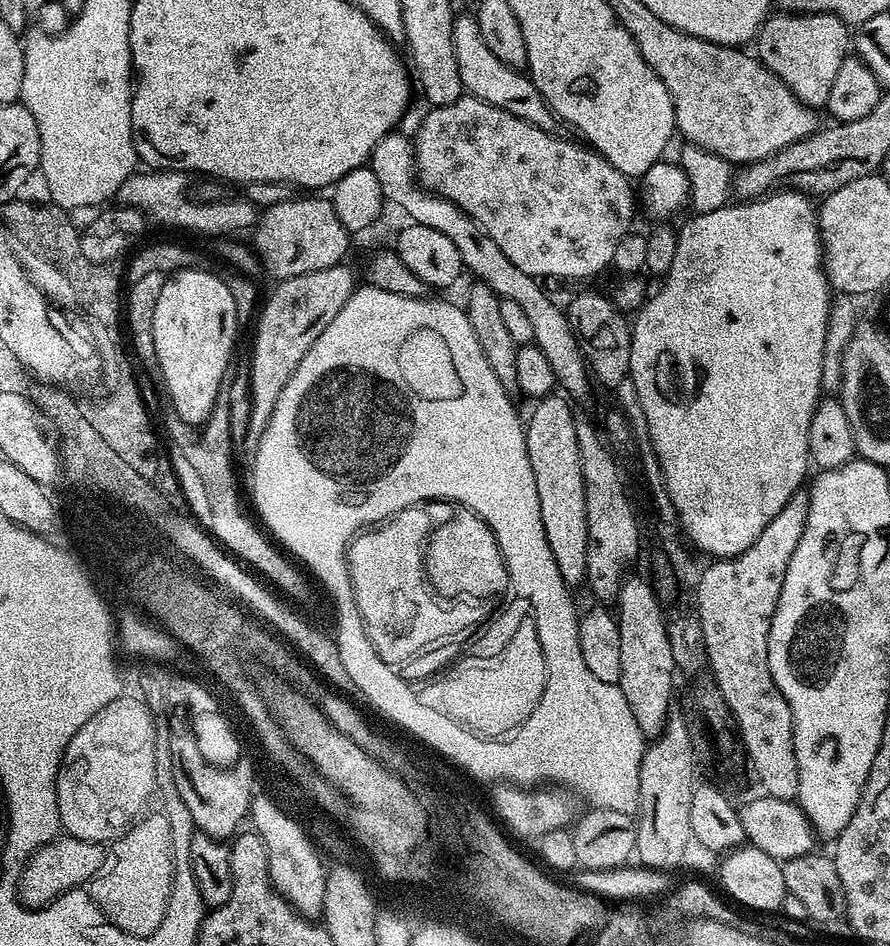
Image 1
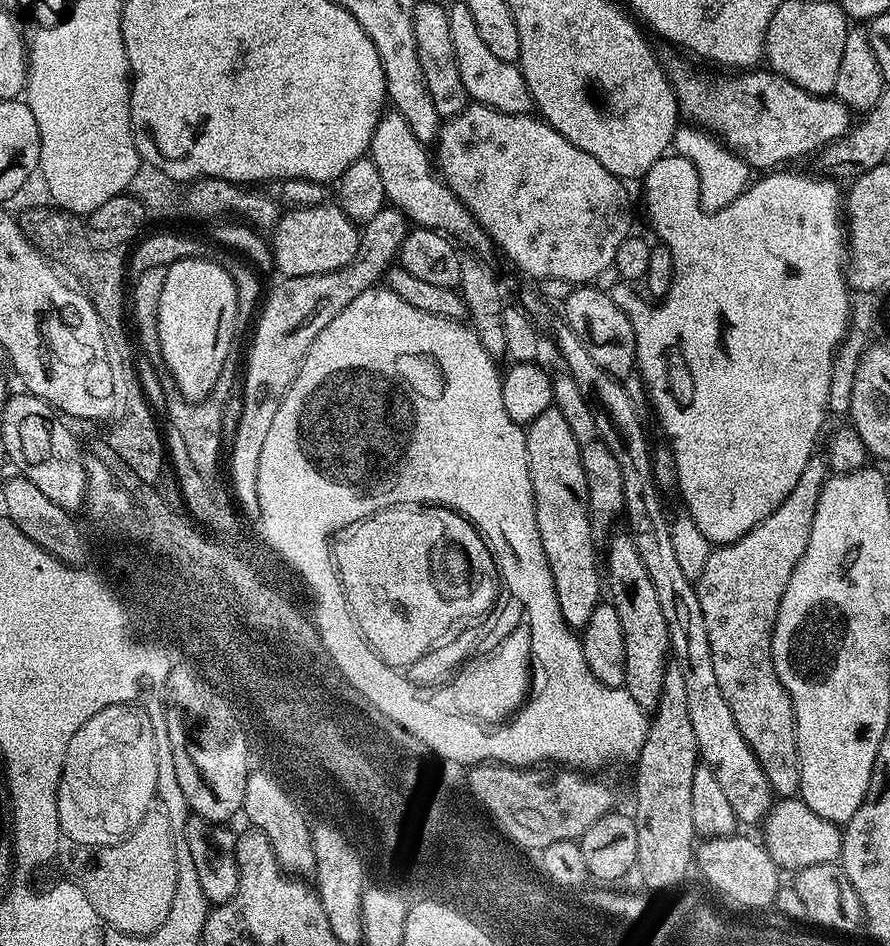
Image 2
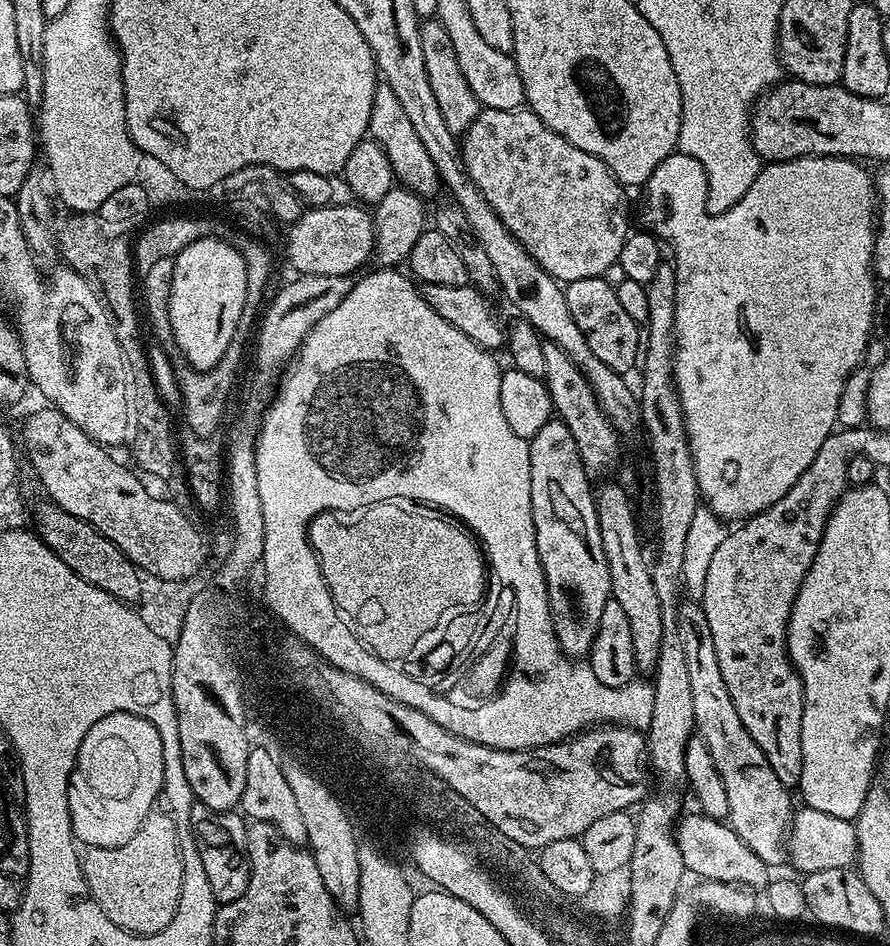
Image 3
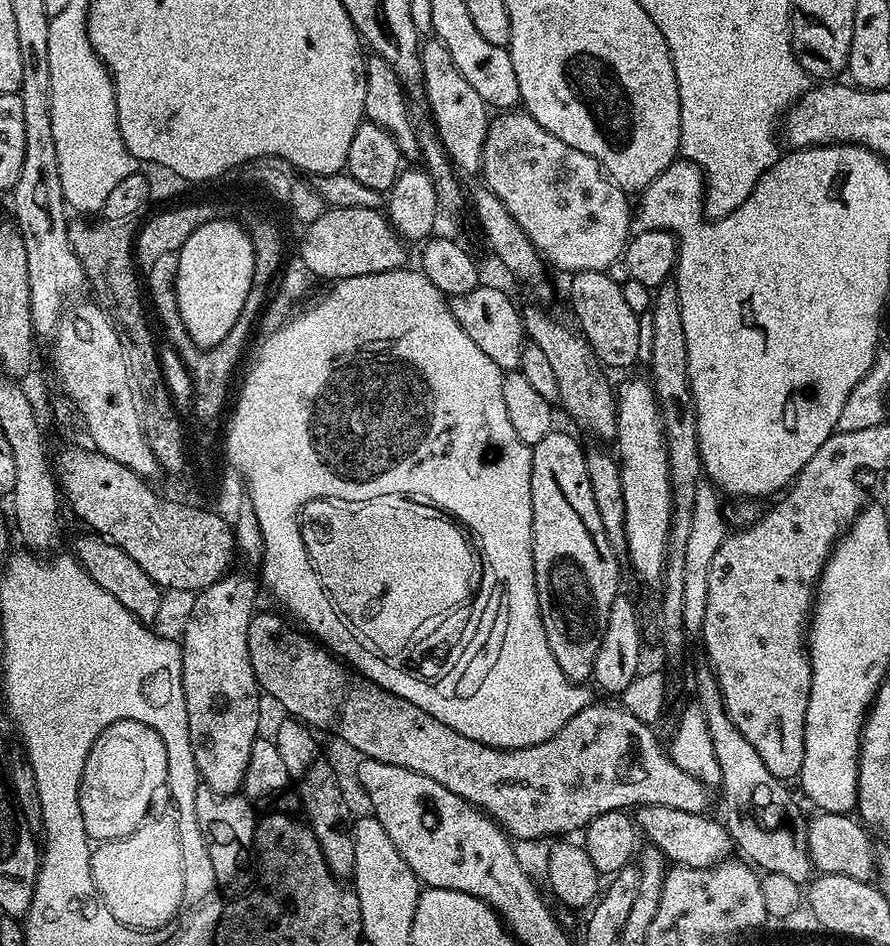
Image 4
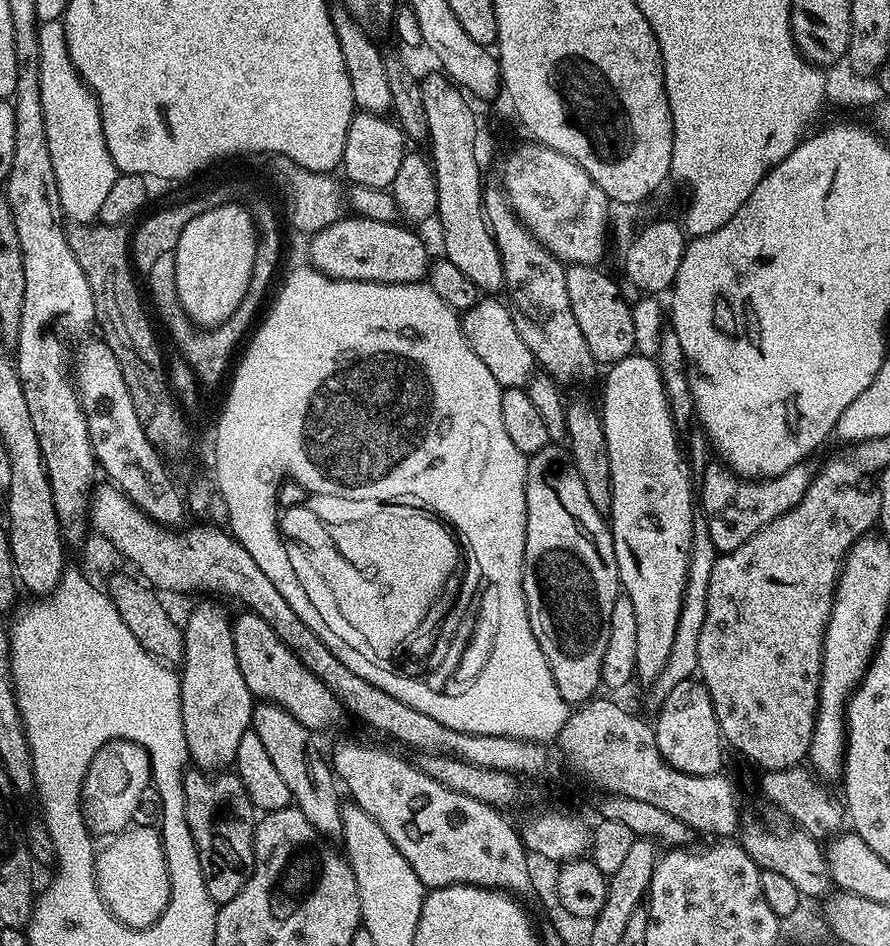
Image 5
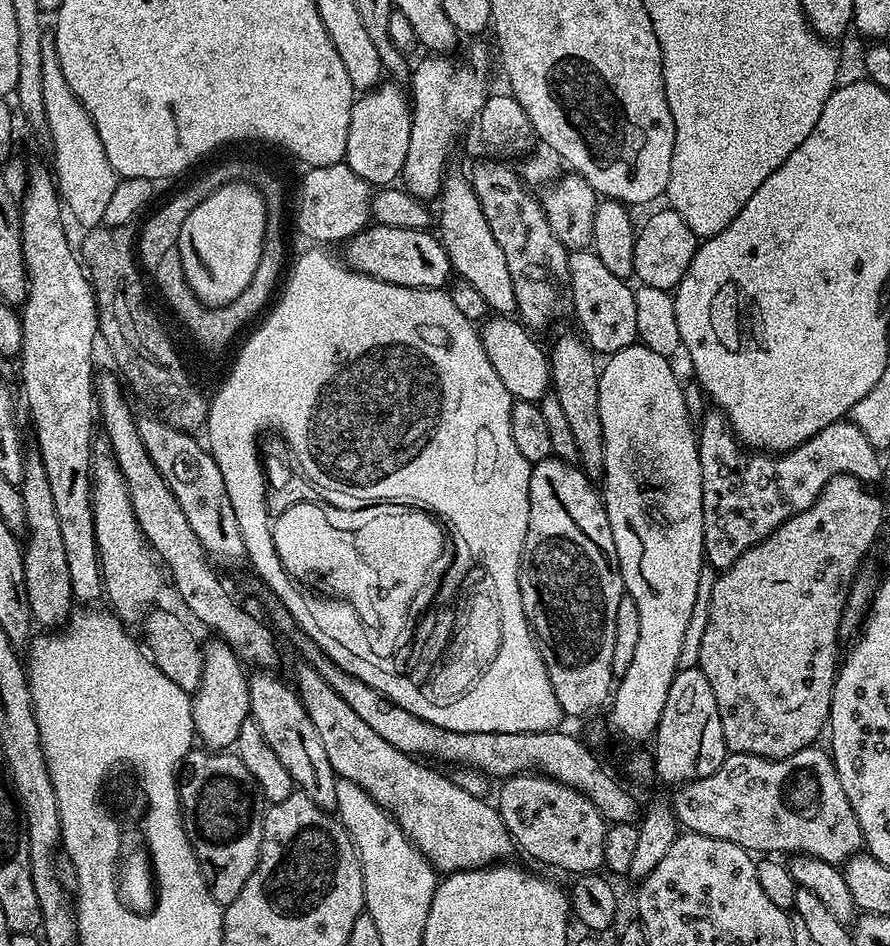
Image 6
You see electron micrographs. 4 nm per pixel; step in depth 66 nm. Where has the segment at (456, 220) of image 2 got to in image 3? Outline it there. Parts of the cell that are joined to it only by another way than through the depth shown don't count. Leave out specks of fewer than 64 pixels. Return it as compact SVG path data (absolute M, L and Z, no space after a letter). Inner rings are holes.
M383 82L377 83L374 90L368 136L384 148L395 179L403 187L408 188L411 192L416 192L422 198L429 198L428 196L434 195L436 191L441 191L440 172L434 166L430 154L426 151L426 146L422 146L422 138L418 138L418 134L414 130L406 110L402 110L402 105L398 102L394 90L390 90L390 86Z

